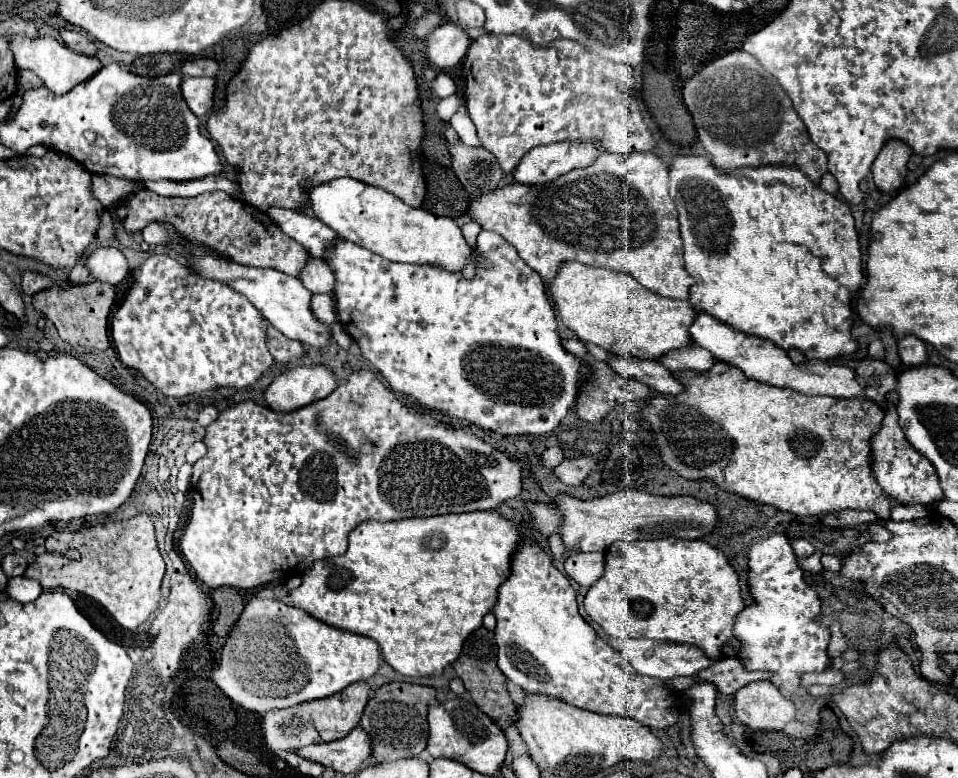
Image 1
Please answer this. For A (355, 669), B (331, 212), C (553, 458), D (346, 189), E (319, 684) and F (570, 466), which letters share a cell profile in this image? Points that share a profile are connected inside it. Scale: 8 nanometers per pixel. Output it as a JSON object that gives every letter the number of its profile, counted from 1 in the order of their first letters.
{"A":1,"B":2,"C":3,"D":2,"E":1,"F":4}

